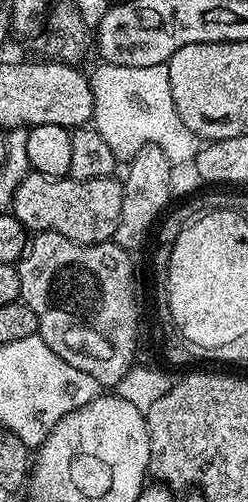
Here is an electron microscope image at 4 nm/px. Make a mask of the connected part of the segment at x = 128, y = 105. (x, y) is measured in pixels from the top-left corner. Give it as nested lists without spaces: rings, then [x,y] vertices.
[[[100,64],[96,71],[91,71],[90,81],[94,96],[94,129],[102,136],[102,140],[106,140],[106,144],[110,144],[110,152],[114,152],[117,160],[131,160],[139,150],[147,146],[162,148],[162,152],[166,152],[176,168],[180,168],[183,162],[191,163],[195,159],[202,142],[194,132],[190,132],[190,128],[186,128],[186,124],[182,124],[182,116],[178,116],[178,108],[170,92],[170,72],[167,65],[130,68],[118,64]]]

